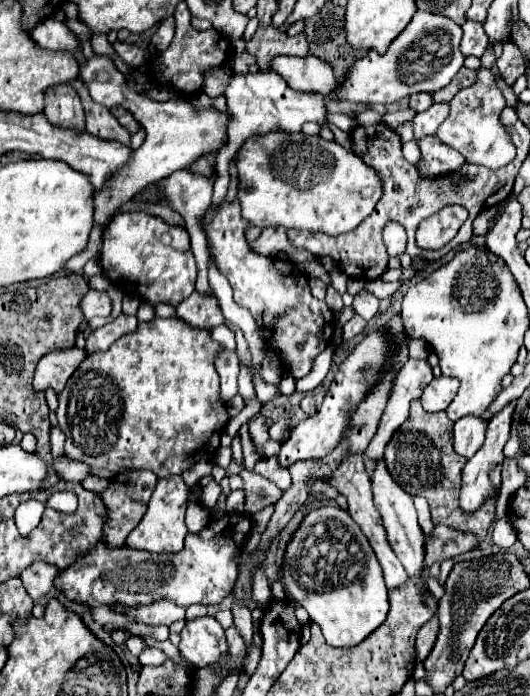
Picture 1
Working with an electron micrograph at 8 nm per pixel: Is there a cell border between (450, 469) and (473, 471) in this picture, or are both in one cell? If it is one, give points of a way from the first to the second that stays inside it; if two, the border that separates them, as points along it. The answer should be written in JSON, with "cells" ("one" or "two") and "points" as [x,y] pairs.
{"cells":"two","points":[[467,459],[466,465],[462,470],[460,492],[460,504],[466,512],[475,512],[488,496],[491,496],[497,489],[500,489]]}

